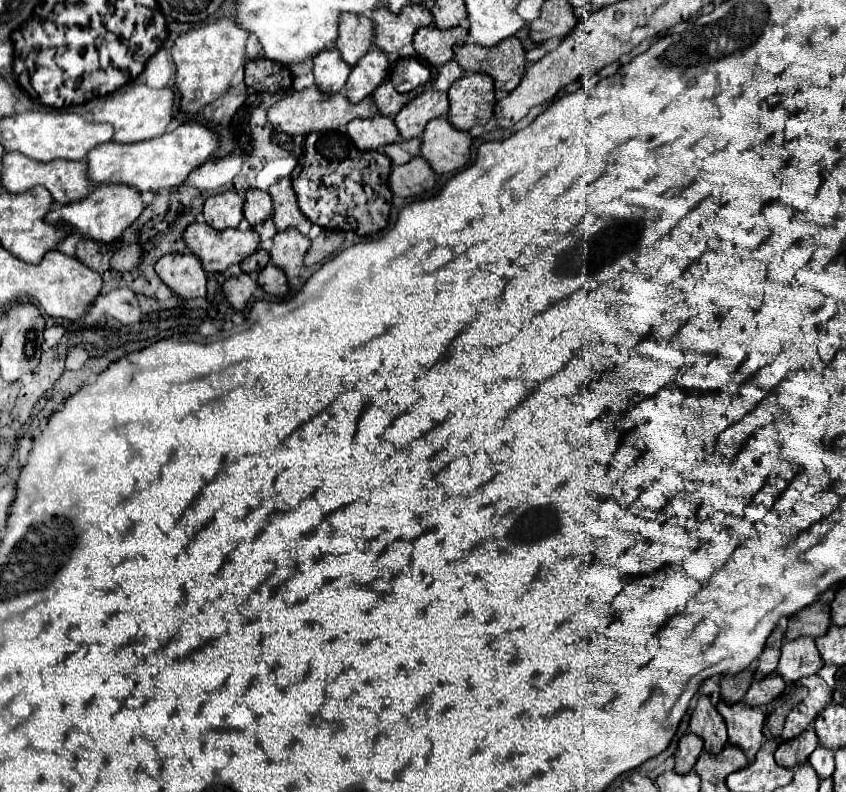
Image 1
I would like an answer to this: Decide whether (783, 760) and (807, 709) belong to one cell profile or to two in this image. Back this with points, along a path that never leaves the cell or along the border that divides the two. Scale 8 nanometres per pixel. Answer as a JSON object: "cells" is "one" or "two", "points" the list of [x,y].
{"cells":"two","points":[[780,740],[792,740],[792,738],[799,736],[802,732],[804,732],[804,730],[812,728]]}

